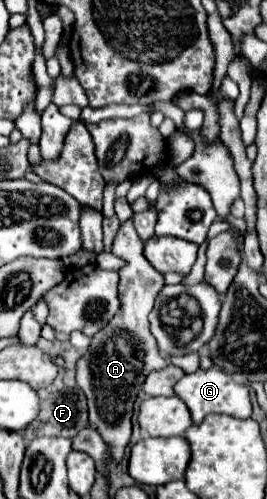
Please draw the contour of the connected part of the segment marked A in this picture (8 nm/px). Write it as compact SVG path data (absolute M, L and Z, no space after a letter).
M131 220L121 224L111 252L121 260L125 260L125 266L119 268L121 308L107 322L107 326L91 338L87 354L79 358L77 384L87 396L91 426L97 428L103 440L111 446L113 460L119 462L131 438L131 414L133 414L133 402L137 398L137 392L141 390L151 370L167 366L167 360L161 358L161 352L157 350L157 342L149 332L149 318L147 318L157 294L165 286L165 280L163 280L163 274L157 272L143 256L143 240L137 236Z

